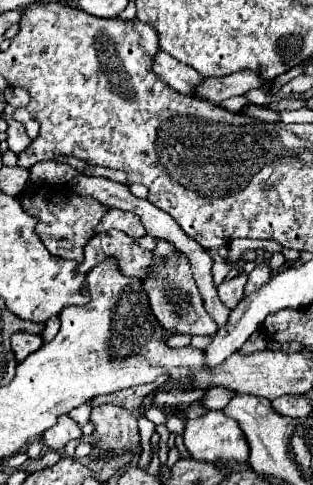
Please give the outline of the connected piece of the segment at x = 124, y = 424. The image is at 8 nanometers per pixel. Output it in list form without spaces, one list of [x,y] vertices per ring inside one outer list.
[[[105,404],[91,410],[91,422],[95,424],[95,438],[99,444],[97,452],[139,452],[139,430],[137,418],[141,410],[125,410],[121,406]]]

